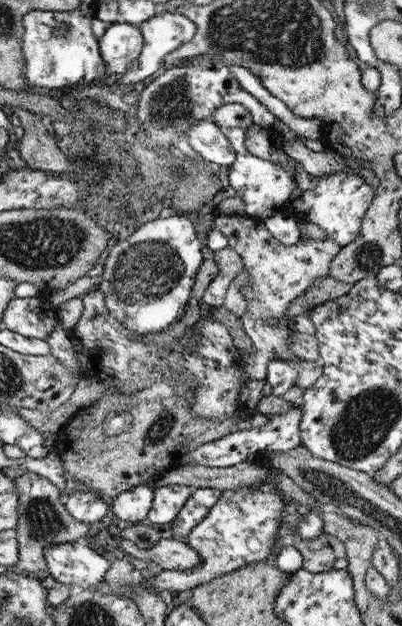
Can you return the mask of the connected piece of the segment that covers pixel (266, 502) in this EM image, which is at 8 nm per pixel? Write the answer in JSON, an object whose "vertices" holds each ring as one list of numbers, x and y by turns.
{"vertices":[[262,482,258,490,240,488,240,490,222,491,222,498,206,515,205,520,190,532,188,545,202,556,204,562,197,570,163,570,155,579,148,579,145,587,148,592,161,593,169,590,185,595,193,588,224,576,247,564,264,562,276,544,276,534,280,528,280,518,286,508,284,496,277,491,274,482]]}

